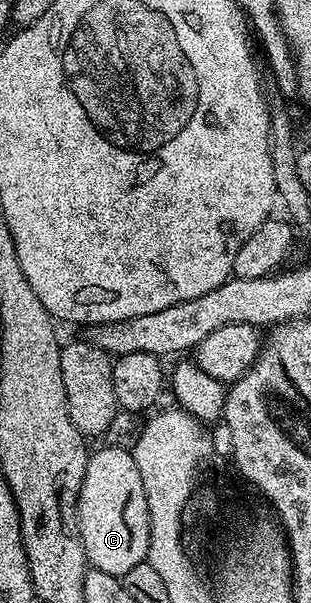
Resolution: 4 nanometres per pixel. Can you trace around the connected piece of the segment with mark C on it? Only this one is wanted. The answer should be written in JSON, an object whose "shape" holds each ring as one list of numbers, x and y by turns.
{"shape":[[123,445,102,446,101,450,93,449,88,455,86,476,82,480,76,505,76,517,80,520,80,535,89,567,107,574,123,576,135,565,142,564,147,559,150,544,150,512,146,508,146,488,142,488,142,475,138,473,138,464,134,464,131,449]]}

